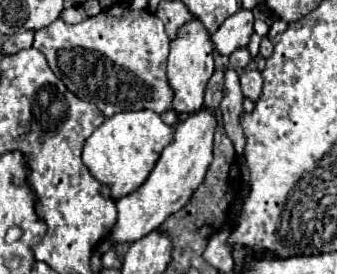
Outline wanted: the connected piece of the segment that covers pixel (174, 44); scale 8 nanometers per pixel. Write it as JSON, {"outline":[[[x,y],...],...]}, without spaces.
{"outline":[[[191,19],[189,23],[185,23],[177,31],[175,39],[171,41],[171,49],[167,57],[167,77],[169,77],[169,85],[175,91],[173,109],[177,113],[183,113],[183,111],[191,113],[203,105],[205,85],[213,75],[213,51],[215,51],[215,45],[211,43],[209,33],[203,27],[203,23],[199,23],[199,19]]]}

